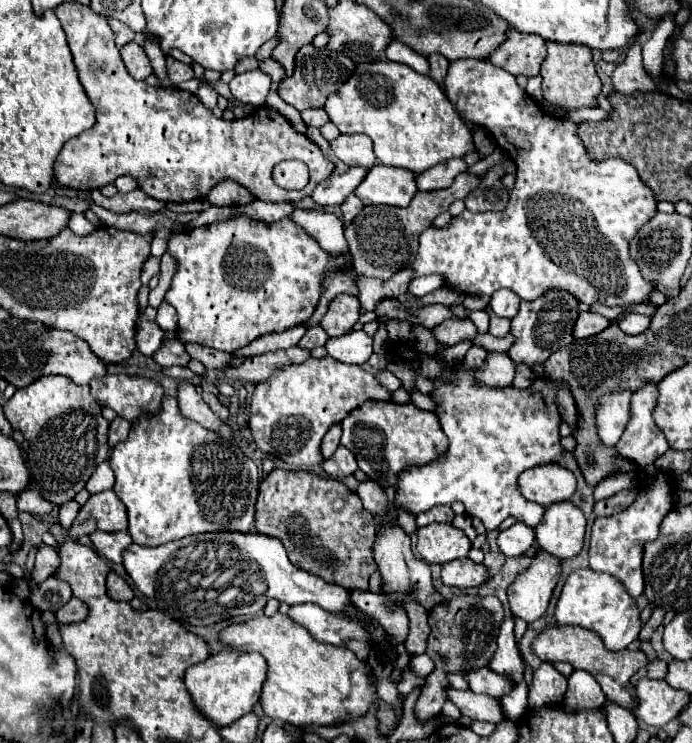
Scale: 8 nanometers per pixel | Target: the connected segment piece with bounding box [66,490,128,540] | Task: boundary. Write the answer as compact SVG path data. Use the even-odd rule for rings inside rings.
M104 490L90 496L90 500L80 508L74 526L66 534L72 540L78 540L80 536L90 536L96 530L120 532L126 528L126 506L112 490Z

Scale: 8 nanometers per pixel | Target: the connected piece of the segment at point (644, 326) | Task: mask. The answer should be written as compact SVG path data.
M628 314L618 326L626 332L626 334L642 334L644 330L648 330L650 318L648 316L640 316L640 314Z

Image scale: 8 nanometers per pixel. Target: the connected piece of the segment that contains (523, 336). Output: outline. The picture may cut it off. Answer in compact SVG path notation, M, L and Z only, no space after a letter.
M560 290L548 292L546 296L534 300L534 302L522 302L516 318L512 318L512 336L514 344L508 350L508 356L514 364L526 364L530 368L542 364L548 360L548 356L566 344L570 344L572 338L572 328L578 318L578 300L572 298L572 294L564 294Z

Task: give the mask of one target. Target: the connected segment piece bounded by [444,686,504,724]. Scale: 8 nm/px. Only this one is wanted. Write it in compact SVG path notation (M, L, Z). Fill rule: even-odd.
M448 686L444 692L446 698L458 706L462 716L468 716L472 720L492 722L492 724L504 720L502 708L496 698L488 698L486 694L472 694L472 690L456 690L452 686Z

